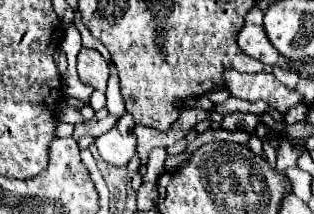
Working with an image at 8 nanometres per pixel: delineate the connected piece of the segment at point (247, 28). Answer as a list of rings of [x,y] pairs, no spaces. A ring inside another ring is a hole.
[[[245,23],[243,29],[239,31],[237,43],[241,47],[241,51],[245,51],[249,57],[259,59],[261,63],[267,65],[279,65],[279,67],[289,67],[289,63],[285,61],[285,57],[281,57],[273,45],[269,43],[263,25],[255,25],[255,23]]]

